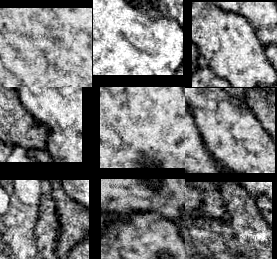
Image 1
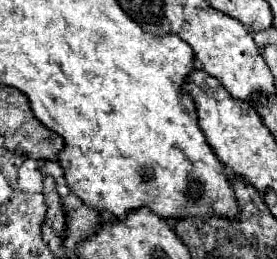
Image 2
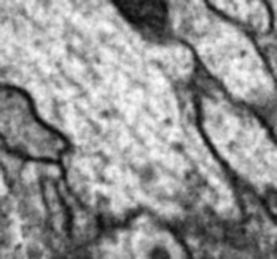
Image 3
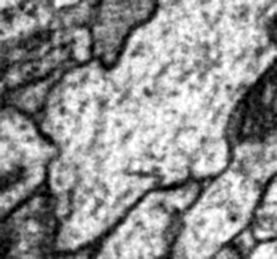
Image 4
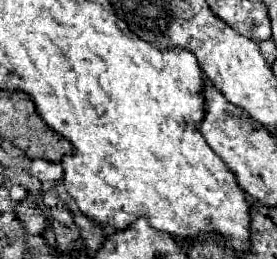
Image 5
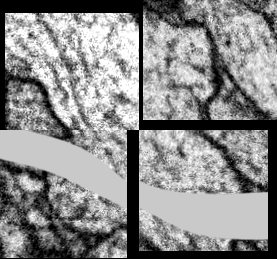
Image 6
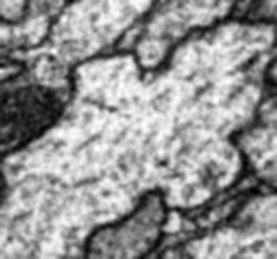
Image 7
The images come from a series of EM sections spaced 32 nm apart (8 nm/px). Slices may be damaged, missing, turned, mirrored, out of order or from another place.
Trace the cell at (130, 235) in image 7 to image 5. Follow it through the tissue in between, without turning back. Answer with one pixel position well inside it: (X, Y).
(13, 115)

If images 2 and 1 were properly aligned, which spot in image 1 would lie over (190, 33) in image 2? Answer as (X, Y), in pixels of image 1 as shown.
(197, 34)

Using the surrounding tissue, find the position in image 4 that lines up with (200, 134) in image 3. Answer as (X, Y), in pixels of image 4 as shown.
(145, 191)

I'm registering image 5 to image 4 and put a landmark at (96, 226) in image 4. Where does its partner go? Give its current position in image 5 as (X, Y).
(226, 189)

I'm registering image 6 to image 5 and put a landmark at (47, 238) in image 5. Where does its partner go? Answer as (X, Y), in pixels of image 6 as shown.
(26, 253)

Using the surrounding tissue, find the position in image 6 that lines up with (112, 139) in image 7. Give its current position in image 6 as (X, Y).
(134, 101)

